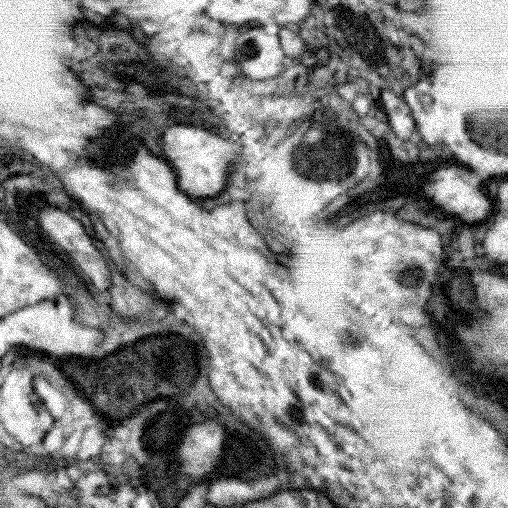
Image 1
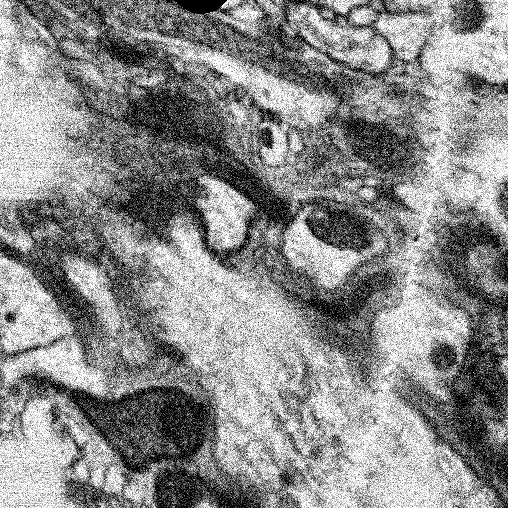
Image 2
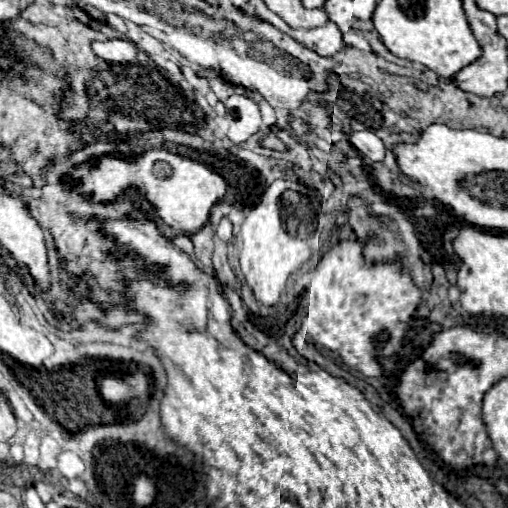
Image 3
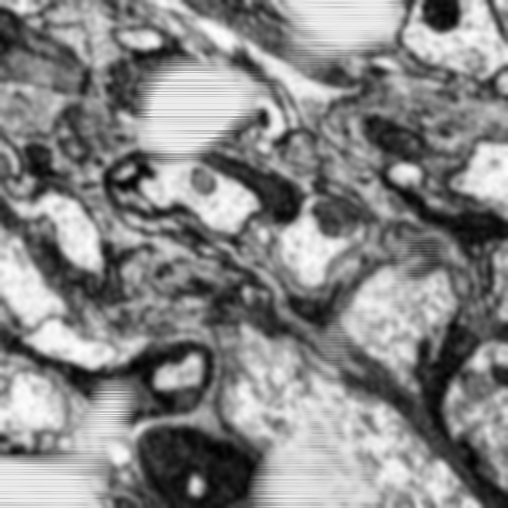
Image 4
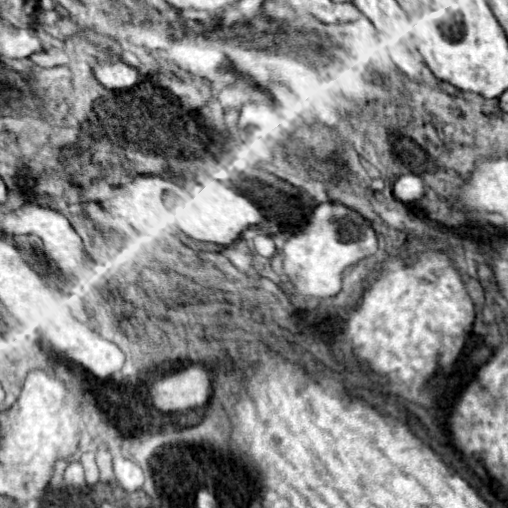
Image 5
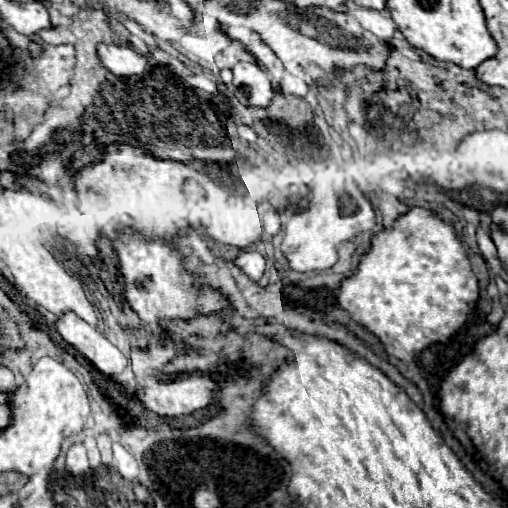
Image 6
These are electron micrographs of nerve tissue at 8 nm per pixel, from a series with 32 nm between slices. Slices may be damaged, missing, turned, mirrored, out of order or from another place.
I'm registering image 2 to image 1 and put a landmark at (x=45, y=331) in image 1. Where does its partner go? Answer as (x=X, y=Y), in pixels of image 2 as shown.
(x=57, y=369)

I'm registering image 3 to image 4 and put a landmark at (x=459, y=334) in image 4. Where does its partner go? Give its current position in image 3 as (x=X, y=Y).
(x=422, y=323)

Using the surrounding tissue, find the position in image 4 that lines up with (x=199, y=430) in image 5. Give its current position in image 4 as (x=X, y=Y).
(x=195, y=412)

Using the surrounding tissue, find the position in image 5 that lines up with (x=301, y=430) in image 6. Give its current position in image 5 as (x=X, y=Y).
(x=277, y=445)

